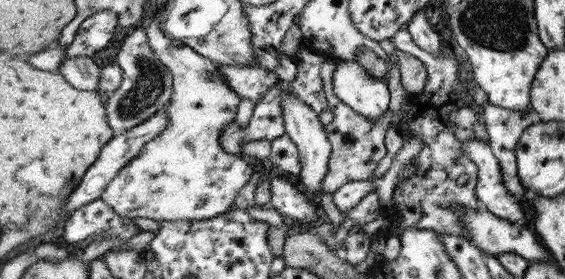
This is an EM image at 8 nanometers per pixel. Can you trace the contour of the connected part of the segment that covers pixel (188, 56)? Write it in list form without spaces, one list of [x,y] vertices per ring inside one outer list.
[[[164,33],[158,44],[168,48],[167,65],[172,73],[168,128],[120,172],[102,198],[125,220],[142,217],[162,222],[211,219],[234,207],[236,194],[252,178],[252,168],[222,145],[222,132],[238,116],[242,98],[232,91],[218,65],[207,55],[198,54],[188,42],[168,38]]]

